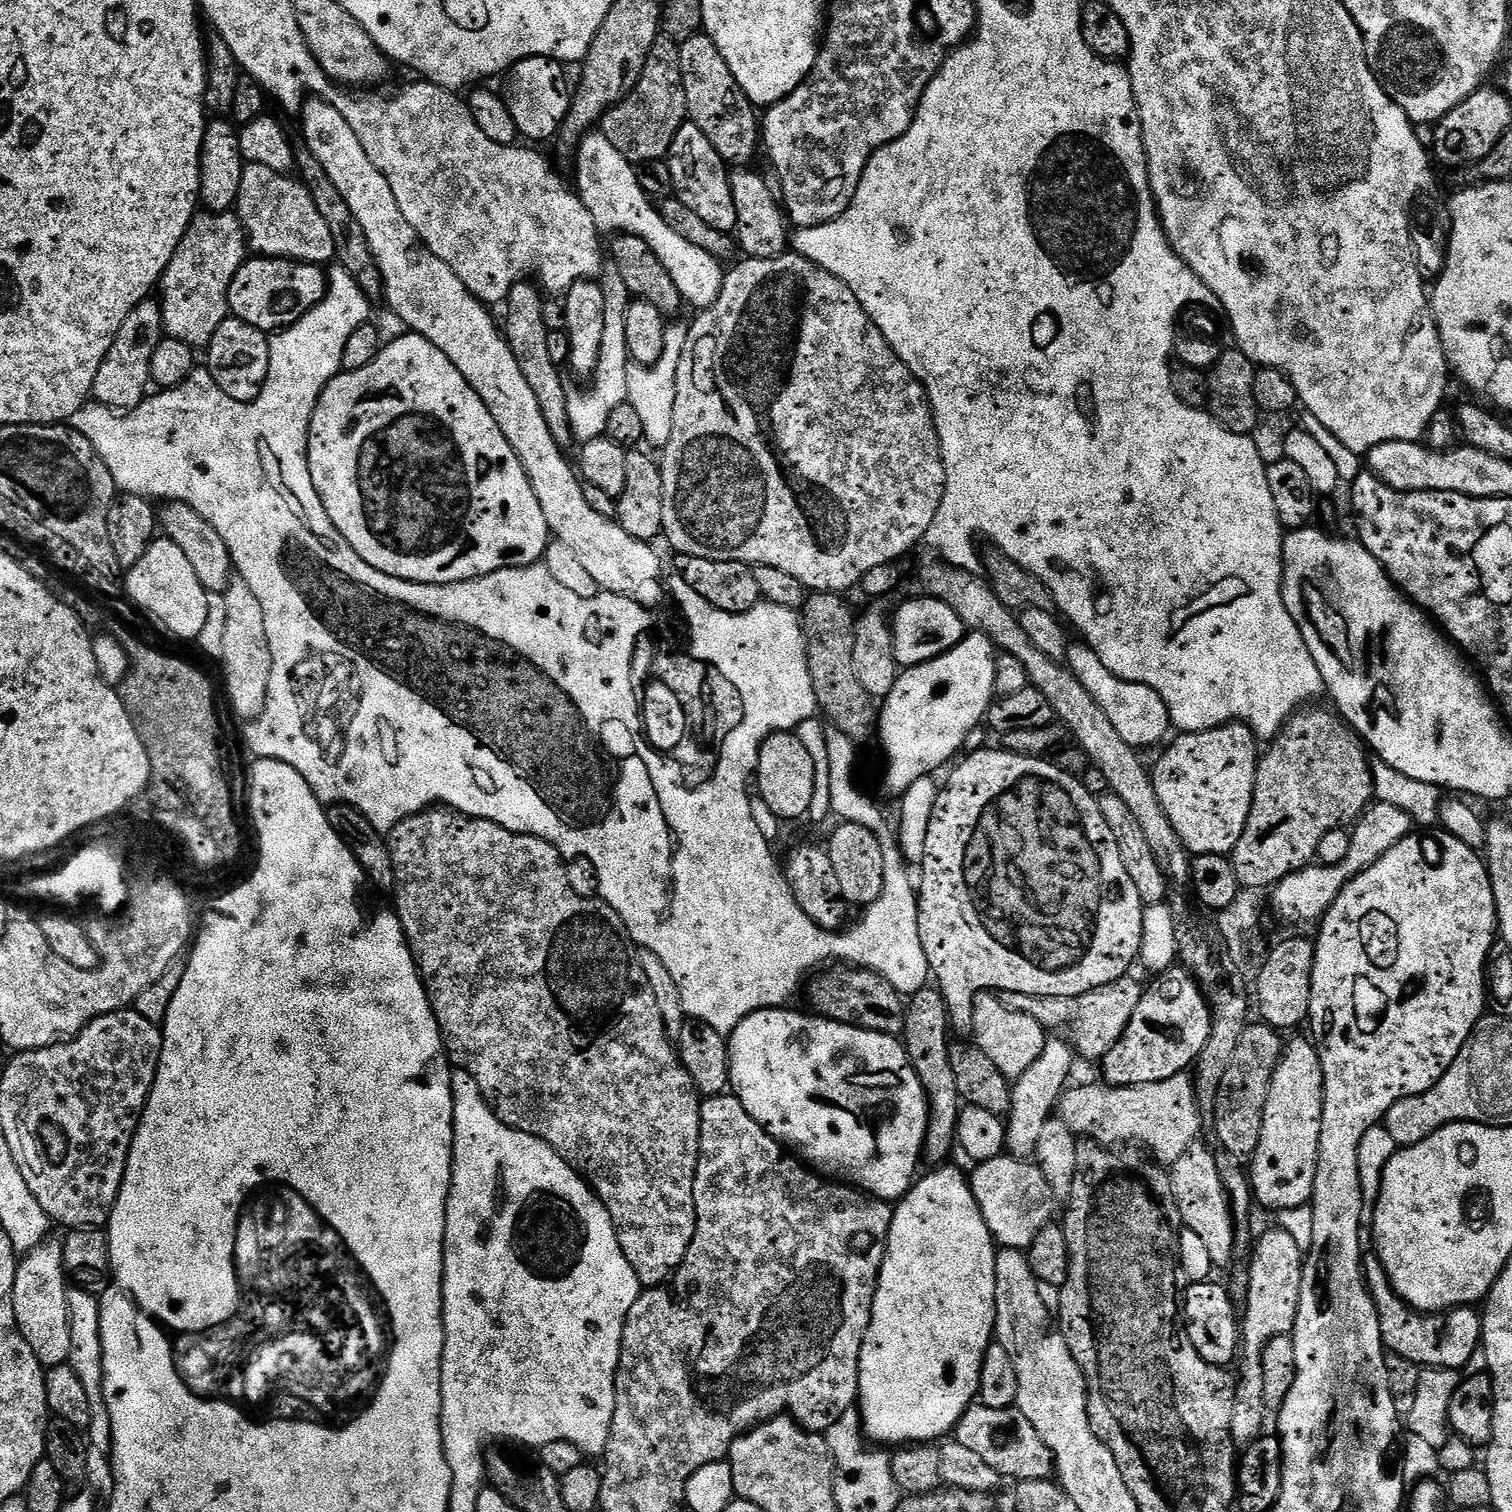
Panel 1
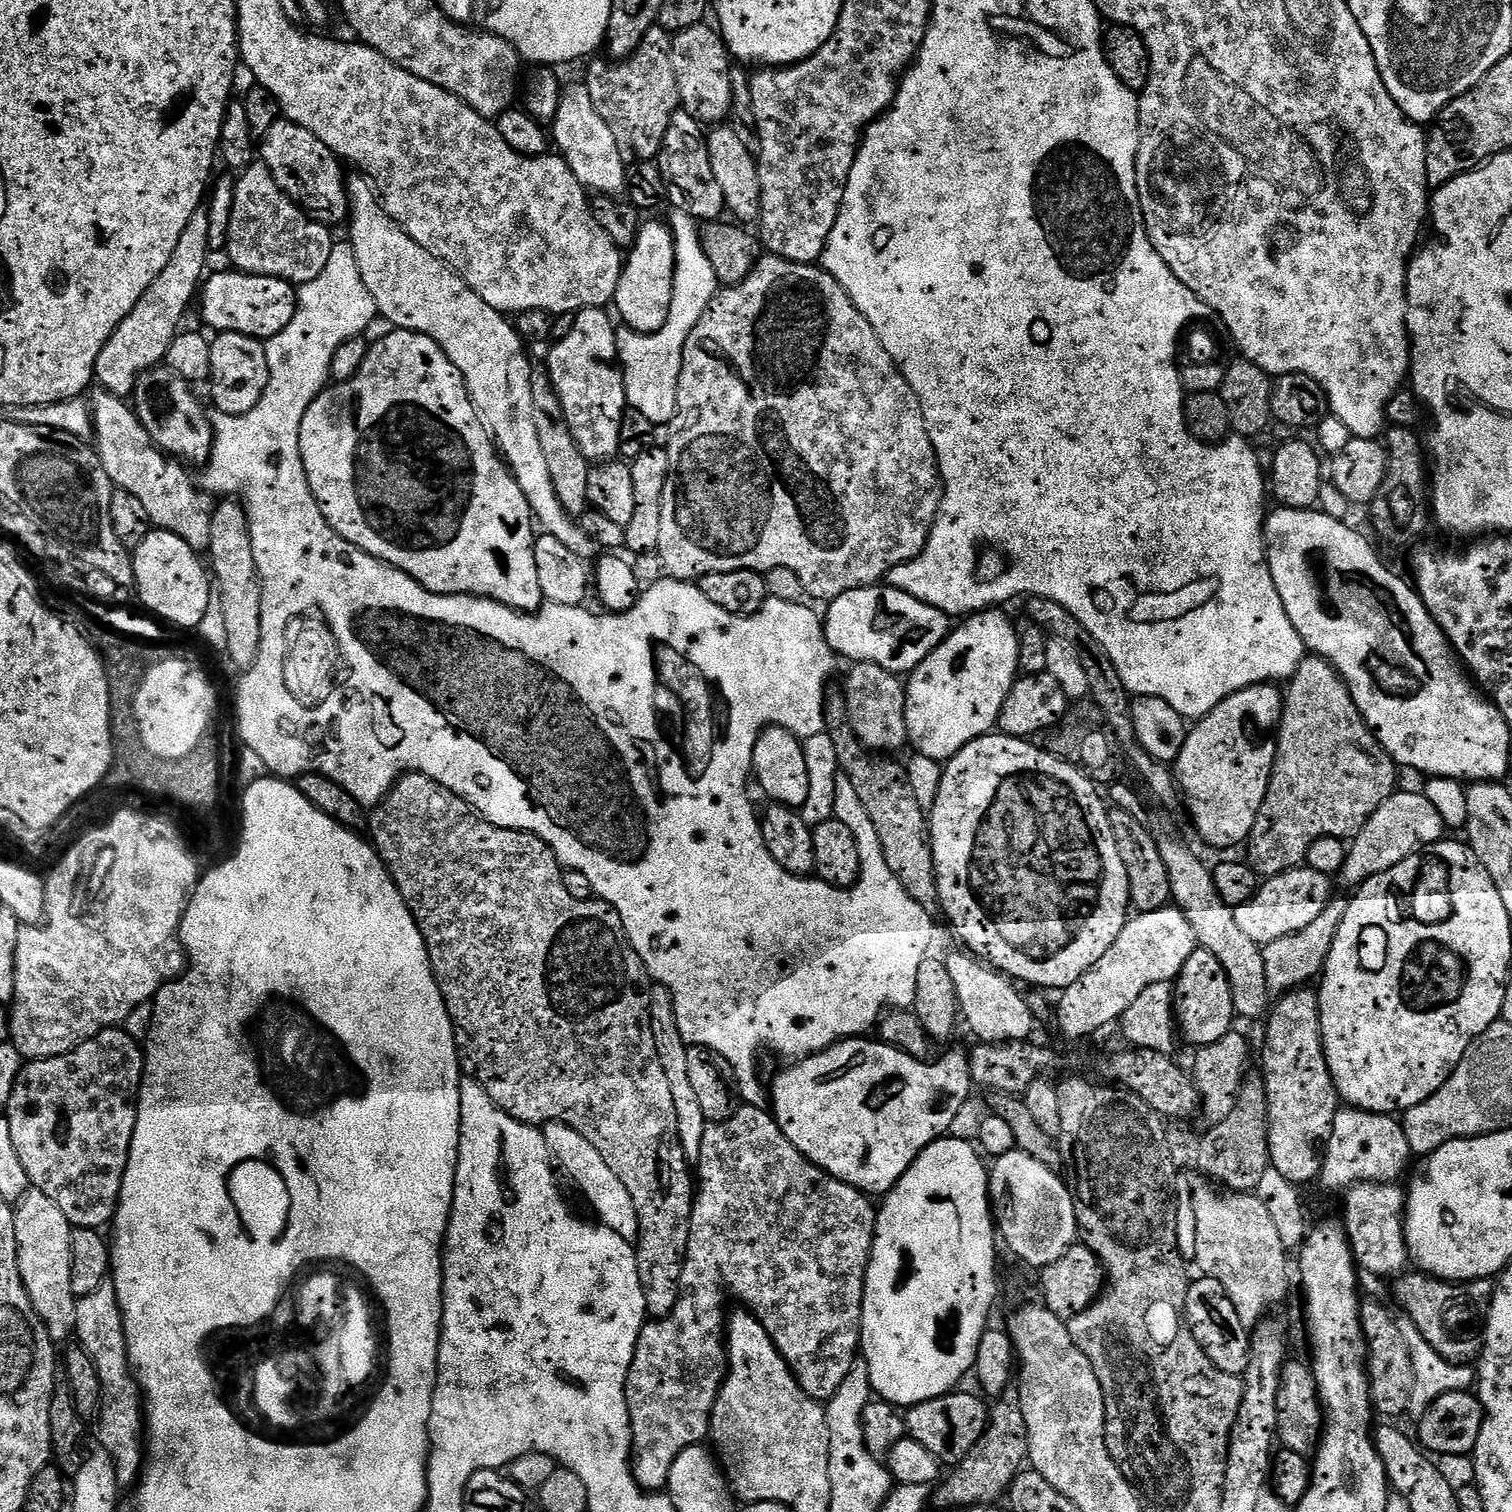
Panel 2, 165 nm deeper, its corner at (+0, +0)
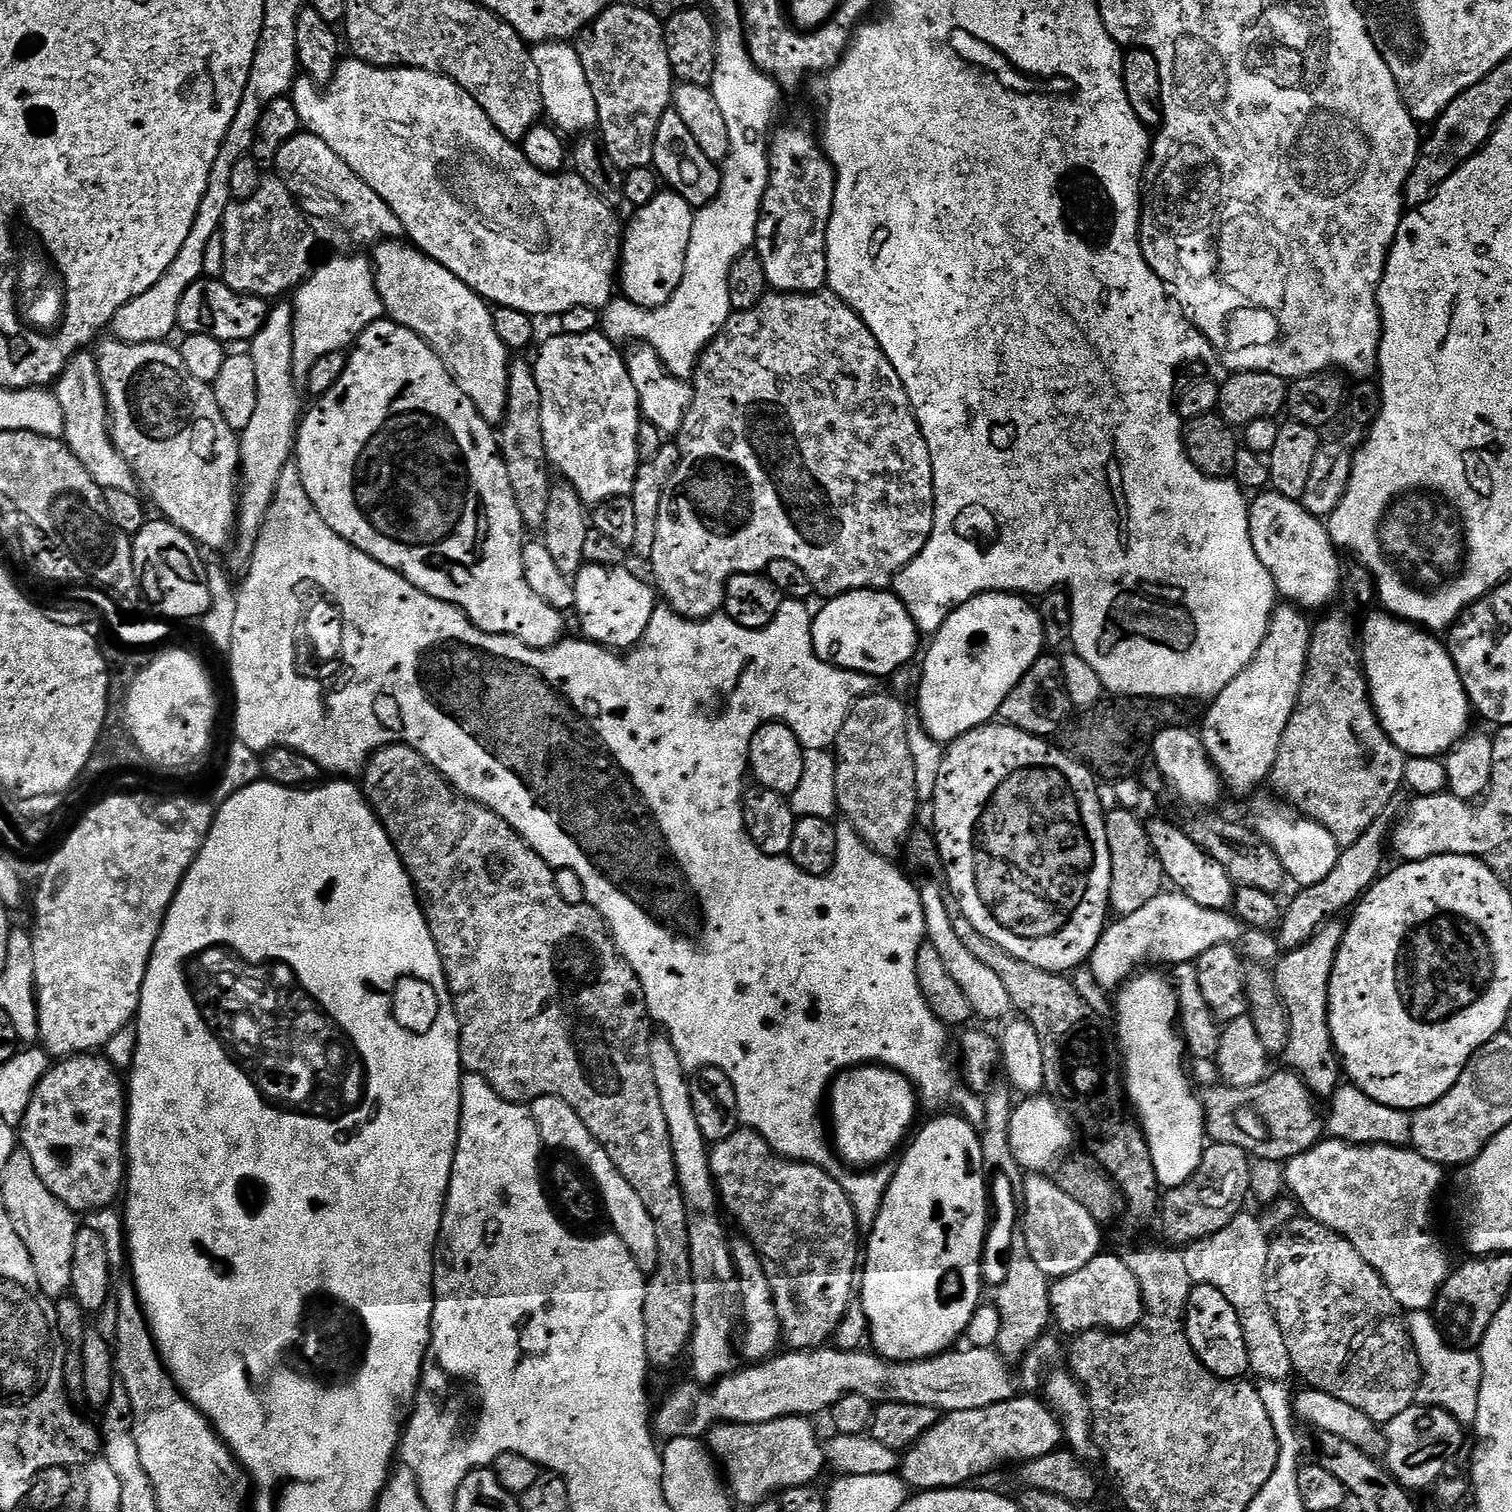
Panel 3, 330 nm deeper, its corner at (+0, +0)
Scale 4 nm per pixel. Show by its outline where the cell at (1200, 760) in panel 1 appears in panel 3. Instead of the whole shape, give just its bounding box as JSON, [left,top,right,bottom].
[1198,602,1312,796]

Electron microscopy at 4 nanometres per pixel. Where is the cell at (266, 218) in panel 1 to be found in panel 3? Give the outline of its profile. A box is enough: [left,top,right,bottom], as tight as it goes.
[222,174,318,298]

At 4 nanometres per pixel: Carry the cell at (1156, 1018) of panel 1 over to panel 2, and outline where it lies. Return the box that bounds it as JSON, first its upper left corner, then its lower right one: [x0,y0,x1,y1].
[1174,946,1237,1049]

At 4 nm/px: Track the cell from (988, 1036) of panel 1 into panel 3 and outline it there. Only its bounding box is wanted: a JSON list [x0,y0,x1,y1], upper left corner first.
[919,883,1013,1021]

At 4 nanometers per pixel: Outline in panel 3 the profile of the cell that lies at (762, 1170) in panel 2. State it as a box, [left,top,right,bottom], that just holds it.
[710,1127,862,1350]

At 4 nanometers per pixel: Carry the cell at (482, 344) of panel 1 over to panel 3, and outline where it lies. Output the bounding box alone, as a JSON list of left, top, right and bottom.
[370,240,510,425]

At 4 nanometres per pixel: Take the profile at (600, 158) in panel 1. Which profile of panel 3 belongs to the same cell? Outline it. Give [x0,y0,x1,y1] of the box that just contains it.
[531,42,598,134]

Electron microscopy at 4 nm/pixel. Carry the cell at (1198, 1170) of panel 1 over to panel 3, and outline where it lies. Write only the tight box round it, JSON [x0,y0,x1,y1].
[1182,1215,1294,1381]

